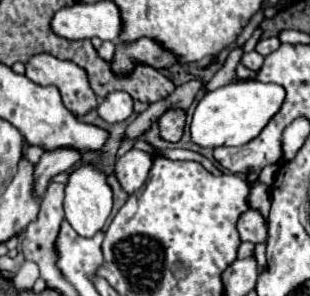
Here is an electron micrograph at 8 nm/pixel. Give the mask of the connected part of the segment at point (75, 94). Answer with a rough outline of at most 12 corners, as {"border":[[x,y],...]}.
{"border":[[51,54],[25,64],[27,78],[57,86],[65,106],[87,114],[97,106],[85,70]]}

